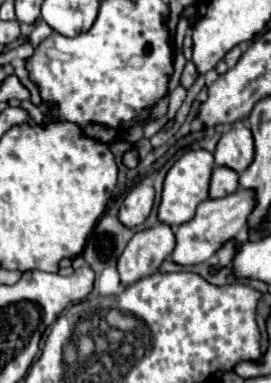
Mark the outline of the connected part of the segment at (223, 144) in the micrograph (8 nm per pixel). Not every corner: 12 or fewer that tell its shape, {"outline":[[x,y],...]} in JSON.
{"outline":[[237,124],[215,148],[215,164],[243,172],[253,162],[253,134]]}

